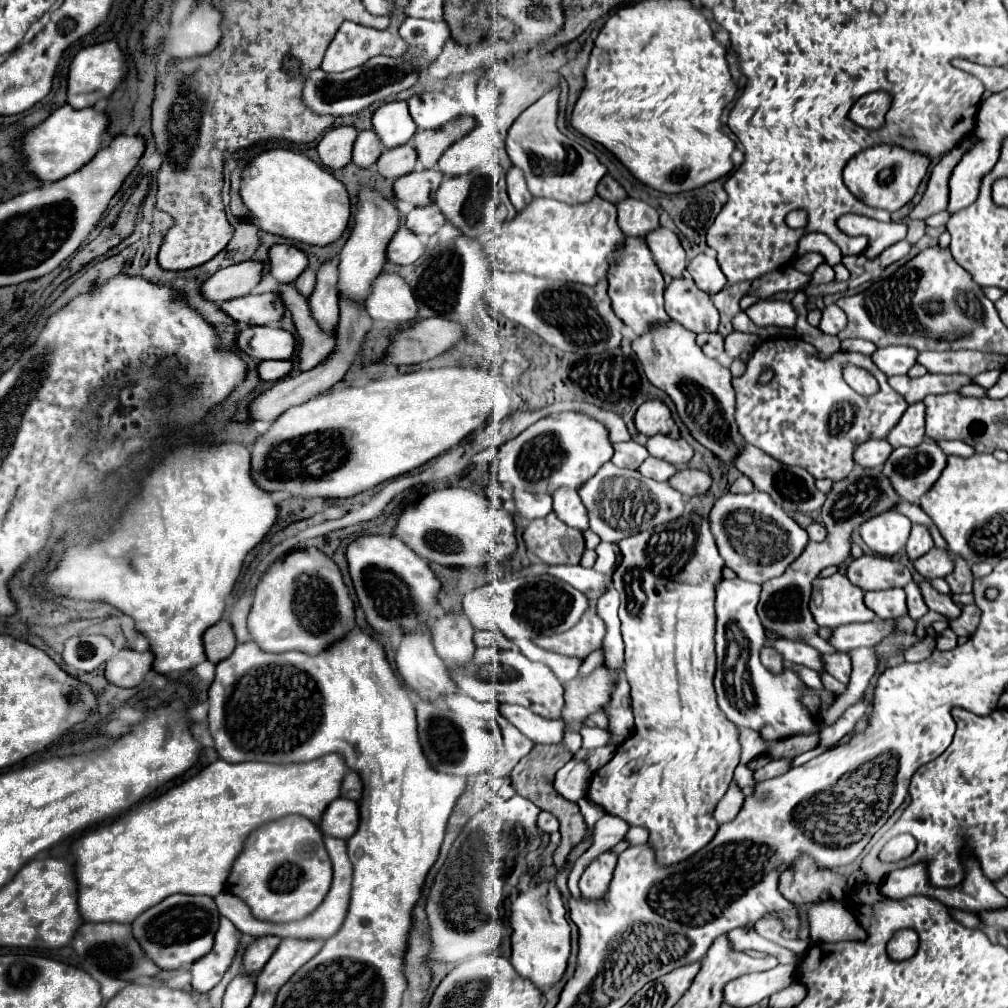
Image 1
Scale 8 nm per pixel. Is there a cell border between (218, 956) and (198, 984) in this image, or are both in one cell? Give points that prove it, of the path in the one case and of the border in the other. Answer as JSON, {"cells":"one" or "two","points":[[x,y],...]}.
{"cells":"one","points":[[206,968]]}

